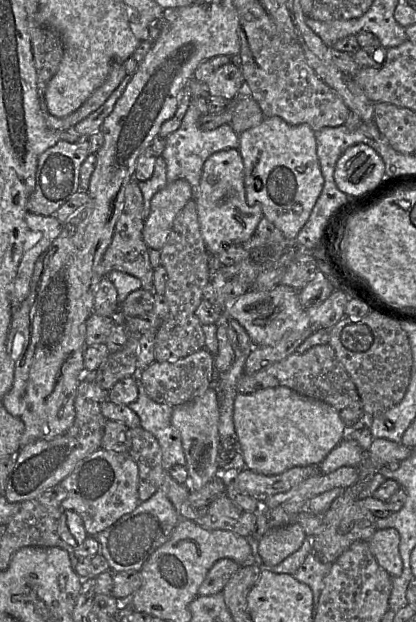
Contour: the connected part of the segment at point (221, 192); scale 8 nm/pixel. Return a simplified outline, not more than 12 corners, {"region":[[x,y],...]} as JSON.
{"region":[[237,149],[206,159],[195,200],[211,255],[249,240],[246,201]]}

